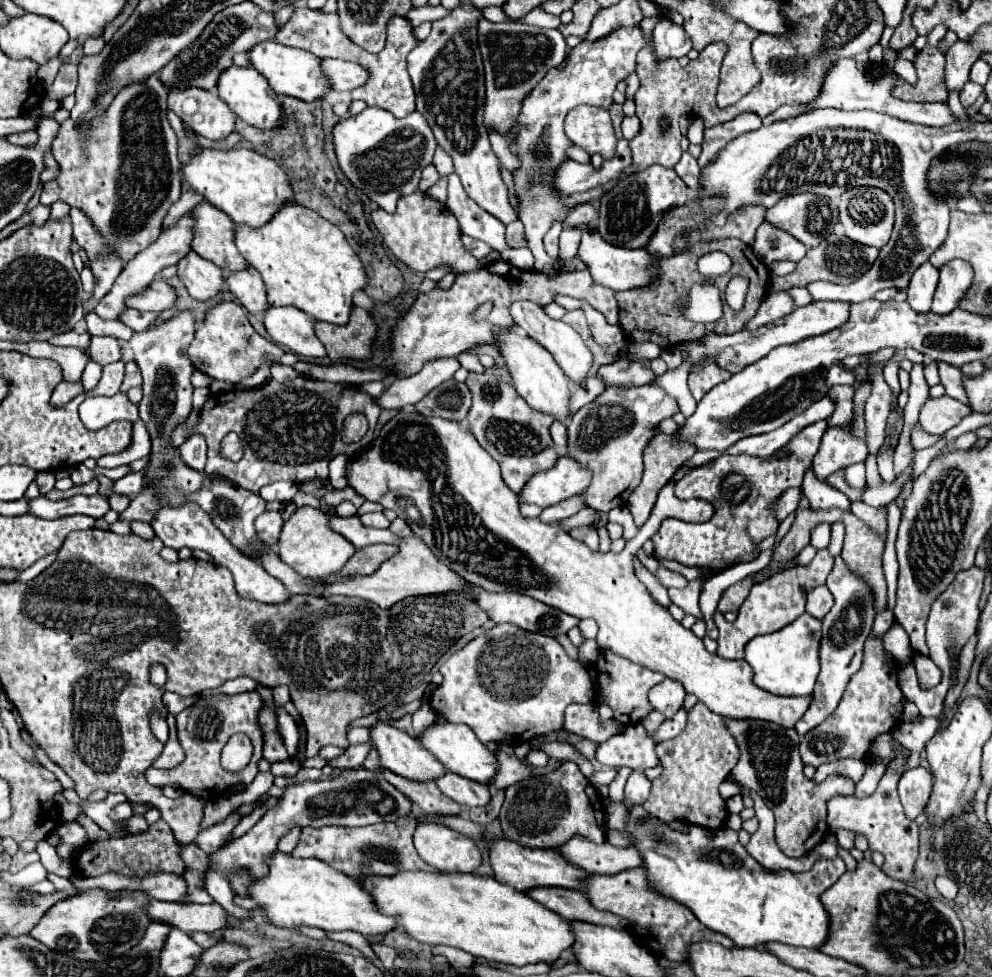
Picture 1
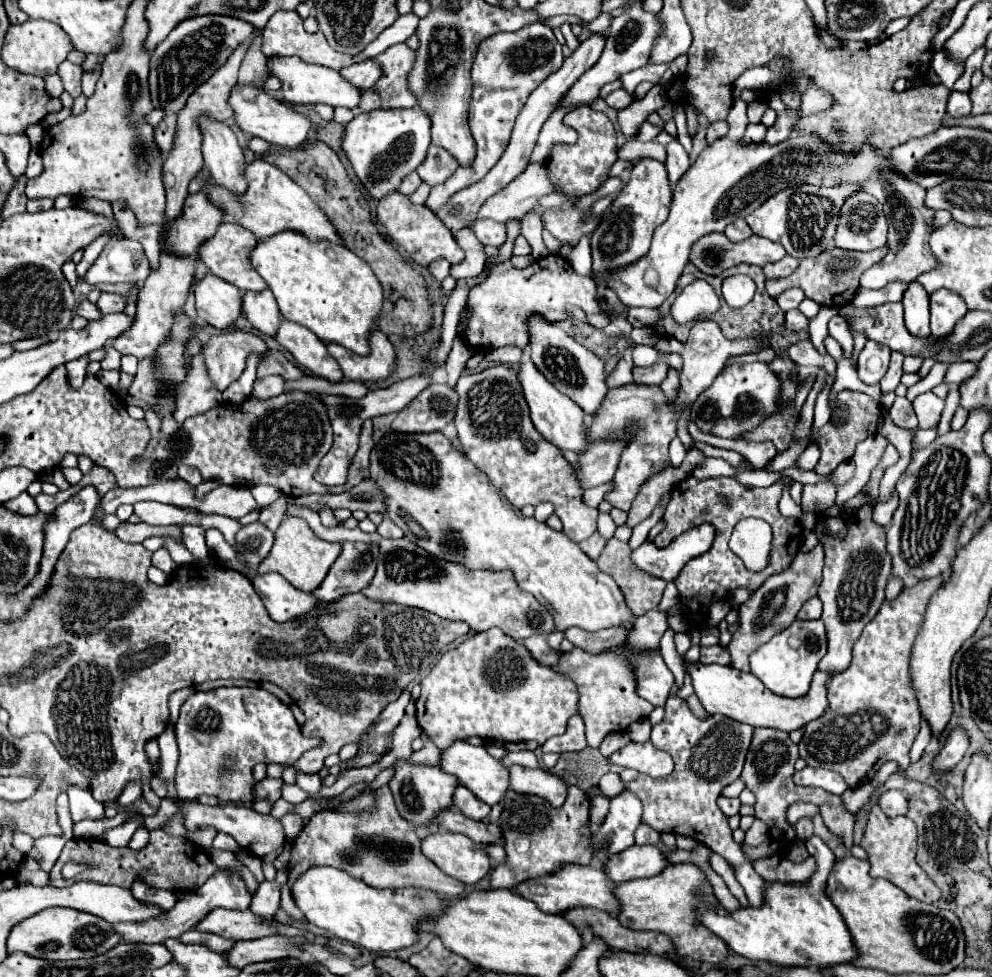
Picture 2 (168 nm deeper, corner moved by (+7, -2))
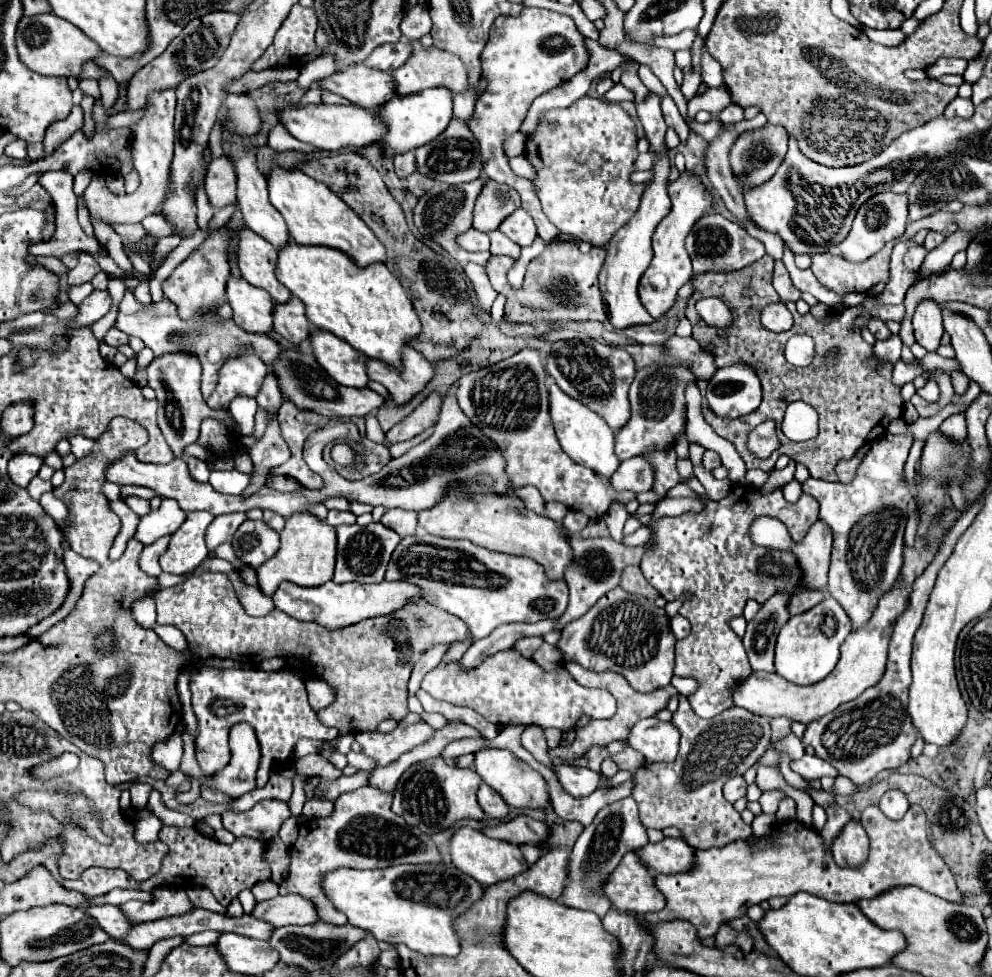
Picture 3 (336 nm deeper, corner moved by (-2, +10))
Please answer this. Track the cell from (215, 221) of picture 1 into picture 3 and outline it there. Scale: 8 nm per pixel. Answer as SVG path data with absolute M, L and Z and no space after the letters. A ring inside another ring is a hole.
M240 227L236 231L238 237L238 269L242 277L256 285L266 289L276 303L286 303L290 299L290 291L276 279L276 247L268 243L264 237L256 235L248 227Z

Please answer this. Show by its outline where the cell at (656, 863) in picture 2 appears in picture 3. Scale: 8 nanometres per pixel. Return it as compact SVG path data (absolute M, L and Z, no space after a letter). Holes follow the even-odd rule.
M664 837L658 843L648 843L634 853L652 873L682 873L692 867L694 859L694 849L688 847L684 839L674 837Z

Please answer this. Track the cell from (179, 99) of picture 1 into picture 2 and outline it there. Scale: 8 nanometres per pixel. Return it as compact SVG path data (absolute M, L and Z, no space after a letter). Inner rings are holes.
M207 117L201 119L203 127L203 159L205 167L211 173L211 179L221 187L229 189L235 197L241 197L247 191L245 171L245 153L237 143L235 133L225 123L215 123Z

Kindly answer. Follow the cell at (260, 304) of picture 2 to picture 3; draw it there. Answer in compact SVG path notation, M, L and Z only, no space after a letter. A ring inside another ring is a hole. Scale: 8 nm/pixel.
M292 297L288 303L276 303L272 311L274 331L280 333L284 339L302 345L308 341L310 335L310 323L304 313L304 303L296 297Z

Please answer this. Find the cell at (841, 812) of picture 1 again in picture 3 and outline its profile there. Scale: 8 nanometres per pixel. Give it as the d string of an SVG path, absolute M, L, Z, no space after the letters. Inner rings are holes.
M870 805L862 813L862 825L870 837L870 855L858 869L838 867L832 855L824 851L818 831L802 825L800 821L776 825L774 831L780 835L778 845L764 851L752 853L746 841L734 841L720 849L700 849L696 851L692 871L654 877L654 885L664 895L666 907L656 913L646 913L644 919L650 923L686 919L696 927L698 939L704 941L714 937L724 921L742 917L750 905L768 901L776 895L792 897L800 891L824 897L828 901L856 903L858 899L872 899L880 895L880 891L898 885L916 885L946 901L962 899L948 865L932 849L926 837L926 815L920 805L912 805L898 821L888 819L878 805Z

